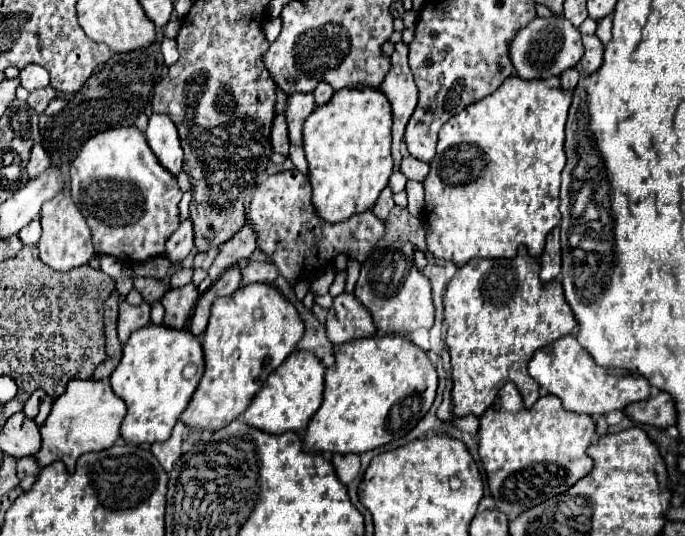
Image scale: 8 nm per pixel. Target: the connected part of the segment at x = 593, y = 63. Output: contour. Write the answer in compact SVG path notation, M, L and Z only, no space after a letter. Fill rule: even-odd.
M582 35L582 43L584 43L584 57L582 57L582 69L586 75L592 75L594 71L600 69L602 61L604 61L604 45L600 43L600 39L596 35Z

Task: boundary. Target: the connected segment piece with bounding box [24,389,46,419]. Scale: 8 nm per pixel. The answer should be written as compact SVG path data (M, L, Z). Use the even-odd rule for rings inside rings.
M38 389L38 391L34 391L32 395L30 395L30 399L26 401L26 405L24 405L24 413L26 413L26 417L30 417L30 419L34 419L36 415L38 415L38 407L40 407L40 401L44 399L44 391L42 389Z

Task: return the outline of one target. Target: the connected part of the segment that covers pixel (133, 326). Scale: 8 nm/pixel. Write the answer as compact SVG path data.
M126 301L120 303L120 315L118 315L118 337L122 343L128 341L130 333L146 327L150 323L150 305L140 303L140 305L130 305Z

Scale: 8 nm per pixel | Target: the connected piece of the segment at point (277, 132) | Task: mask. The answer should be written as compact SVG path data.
M282 113L280 115L280 123L272 125L270 131L270 141L272 141L272 149L280 155L288 155L288 135L286 135L286 119Z

